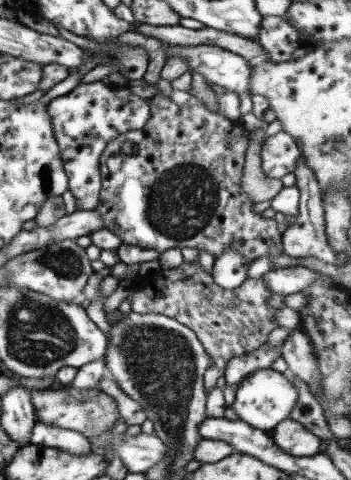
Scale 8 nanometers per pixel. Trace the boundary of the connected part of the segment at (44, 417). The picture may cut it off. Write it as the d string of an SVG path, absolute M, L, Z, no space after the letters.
M57 385L43 390L31 389L28 391L31 402L34 404L34 411L38 416L37 421L82 432L88 439L109 430L120 418L123 420L118 409L118 402L101 390L83 389L80 391L71 386Z

